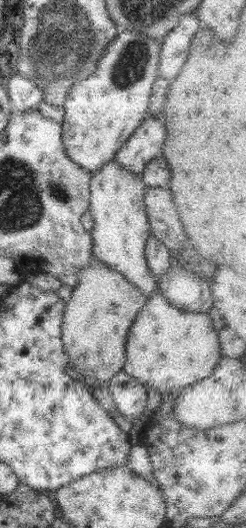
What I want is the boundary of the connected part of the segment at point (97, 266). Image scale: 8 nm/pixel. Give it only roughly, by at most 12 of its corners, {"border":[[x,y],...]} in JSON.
{"border":[[102,260],[80,272],[62,342],[91,392],[123,369],[147,298]]}

